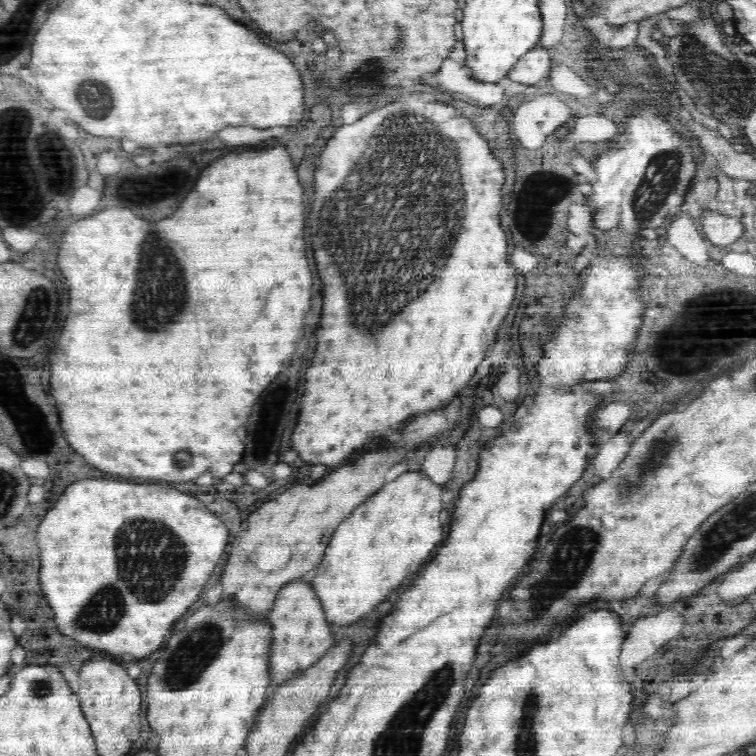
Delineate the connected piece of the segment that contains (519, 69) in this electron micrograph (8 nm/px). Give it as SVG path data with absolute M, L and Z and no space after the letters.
M538 44L532 50L528 50L512 66L512 70L508 70L508 77L514 80L514 82L534 85L548 74L548 71L551 69L550 59L549 50Z

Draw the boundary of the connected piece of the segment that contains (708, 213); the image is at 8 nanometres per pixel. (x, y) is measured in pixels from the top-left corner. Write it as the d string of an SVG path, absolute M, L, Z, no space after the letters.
M713 205L706 206L703 210L700 226L706 238L718 248L726 248L734 244L745 231L745 227L742 227L737 216L729 217L720 214Z

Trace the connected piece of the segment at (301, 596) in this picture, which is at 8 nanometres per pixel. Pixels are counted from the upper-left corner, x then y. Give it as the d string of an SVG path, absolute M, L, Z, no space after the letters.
M306 580L292 582L278 592L270 622L274 622L274 674L270 674L270 678L274 678L272 684L279 685L278 682L282 683L290 674L295 675L296 670L312 666L334 644L330 626L324 620L322 604Z

